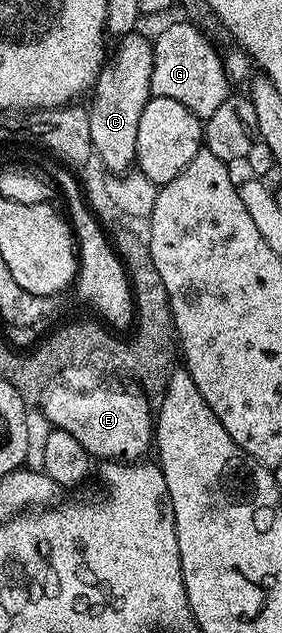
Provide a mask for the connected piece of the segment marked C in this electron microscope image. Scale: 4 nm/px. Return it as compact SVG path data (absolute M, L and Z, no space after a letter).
M135 31L119 38L116 51L111 52L96 79L88 103L93 152L113 174L127 172L135 162L138 124L142 111L151 99L150 78L153 72L153 42Z

